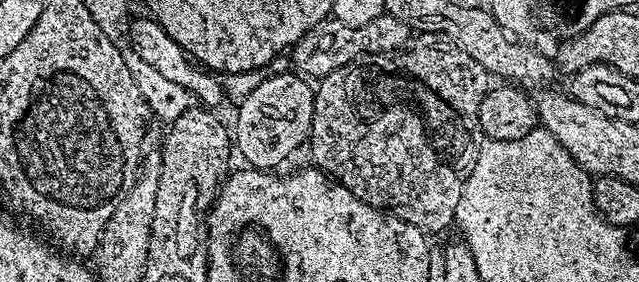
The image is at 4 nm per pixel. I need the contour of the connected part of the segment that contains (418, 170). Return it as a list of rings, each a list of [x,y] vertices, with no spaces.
[[[382,73],[371,81],[363,76],[356,87],[346,89],[344,107],[334,129],[334,169],[340,184],[361,199],[363,206],[393,213],[433,235],[454,225],[466,176],[474,165],[476,145],[470,142],[465,123],[436,90],[429,89],[425,80],[403,76]]]

